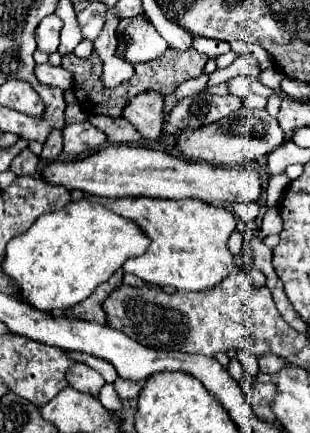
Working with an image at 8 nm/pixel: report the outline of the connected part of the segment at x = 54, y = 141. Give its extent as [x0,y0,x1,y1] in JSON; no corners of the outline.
[40,129,62,161]

